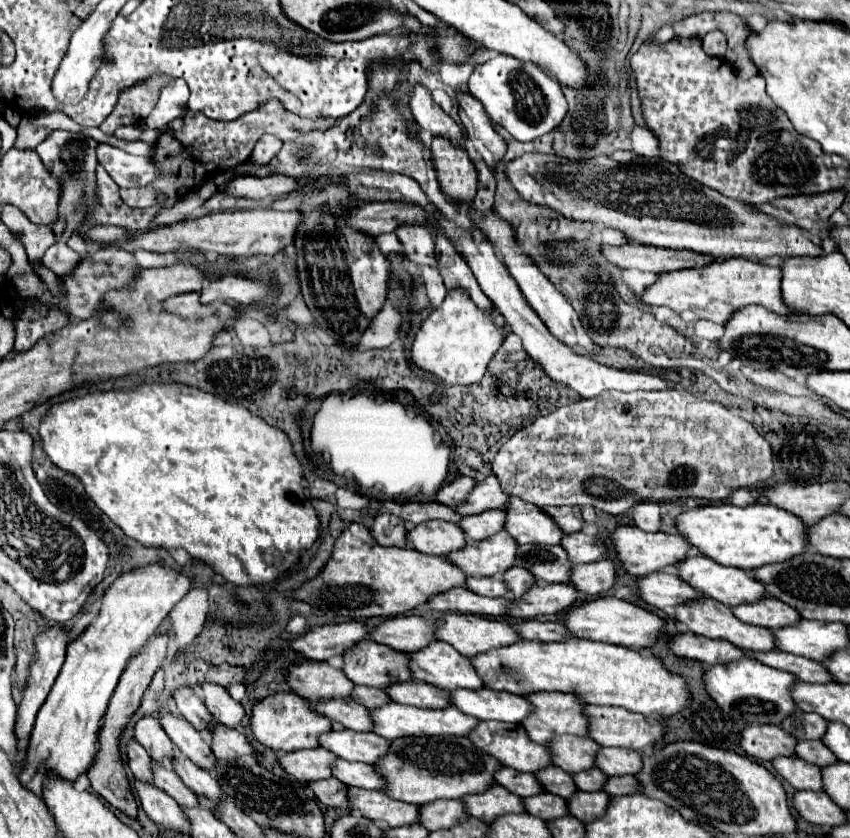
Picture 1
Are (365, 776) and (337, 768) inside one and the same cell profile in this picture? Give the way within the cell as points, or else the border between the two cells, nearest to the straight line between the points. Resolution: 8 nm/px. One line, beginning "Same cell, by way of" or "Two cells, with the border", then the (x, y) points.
Same cell, by way of (351, 771)

